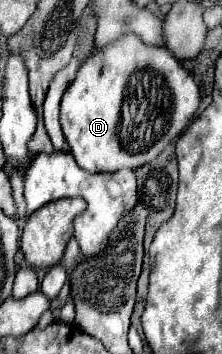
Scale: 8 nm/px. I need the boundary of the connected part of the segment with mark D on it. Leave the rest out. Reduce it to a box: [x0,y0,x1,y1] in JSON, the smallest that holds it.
[61,34,201,172]

